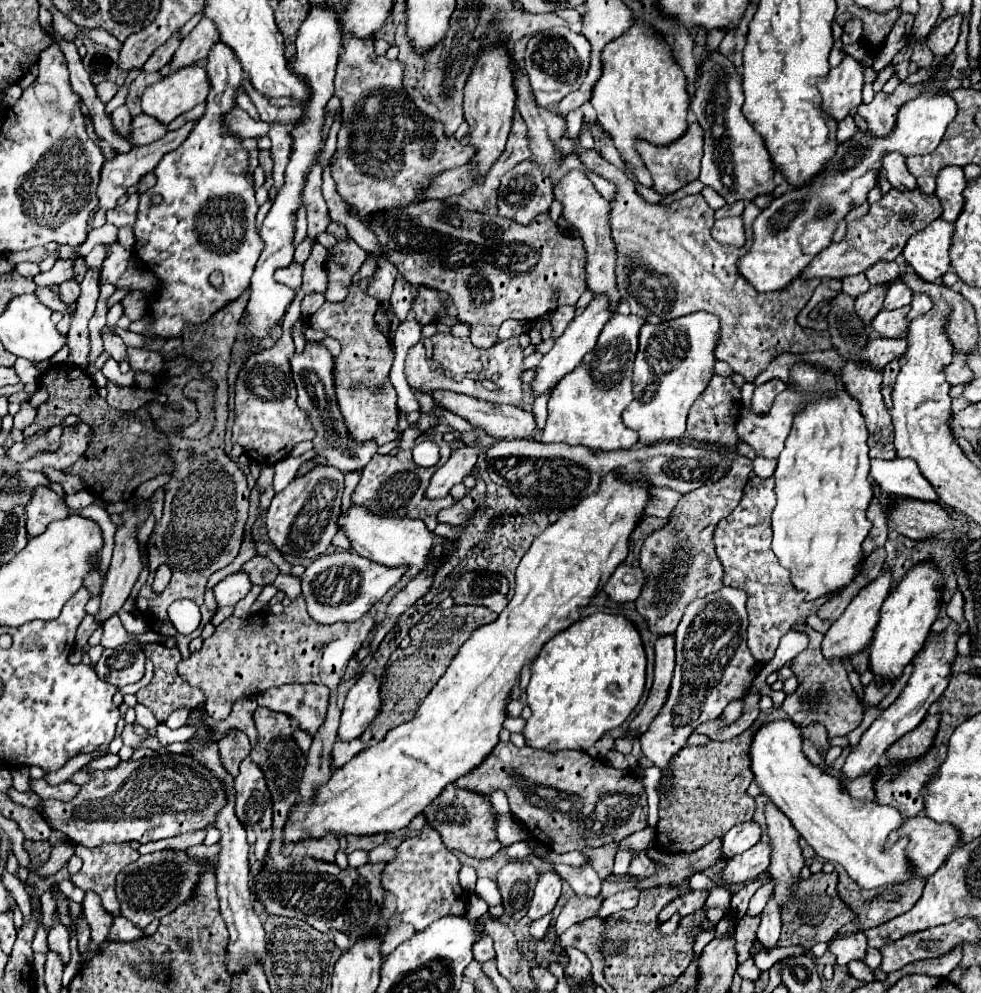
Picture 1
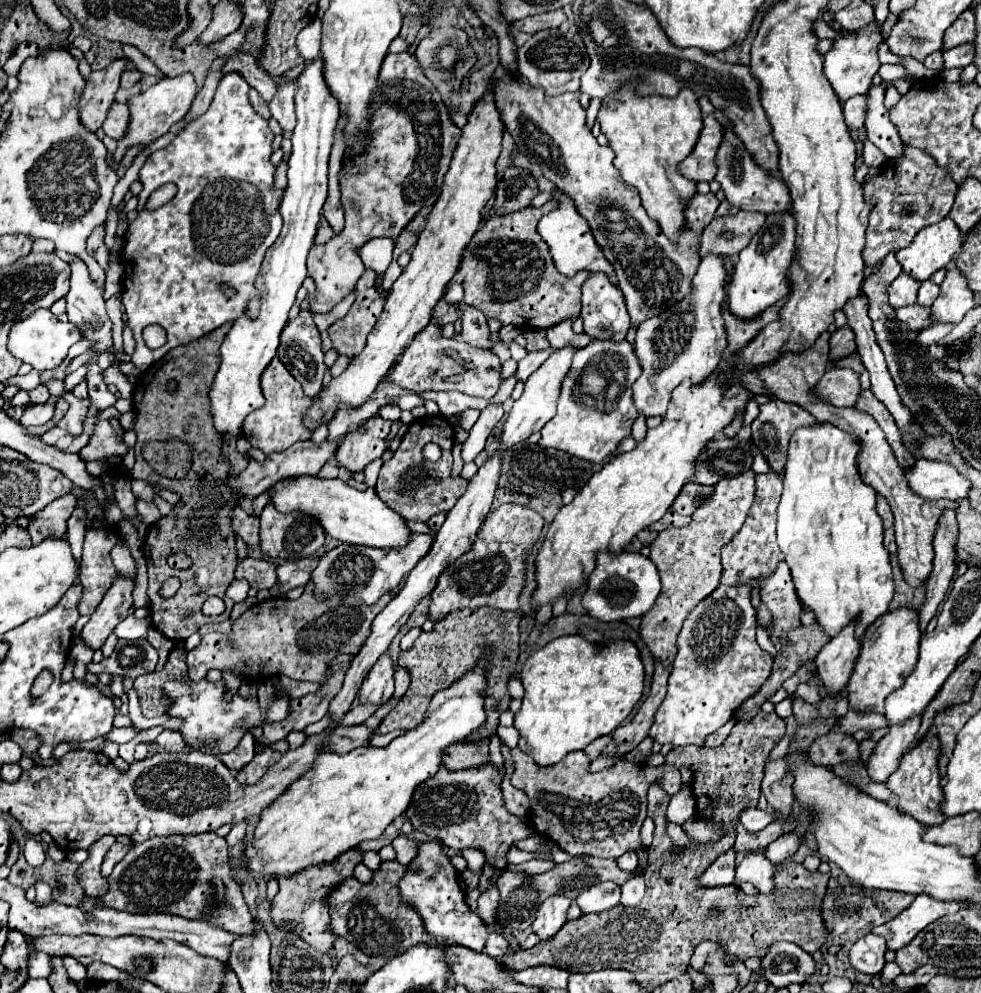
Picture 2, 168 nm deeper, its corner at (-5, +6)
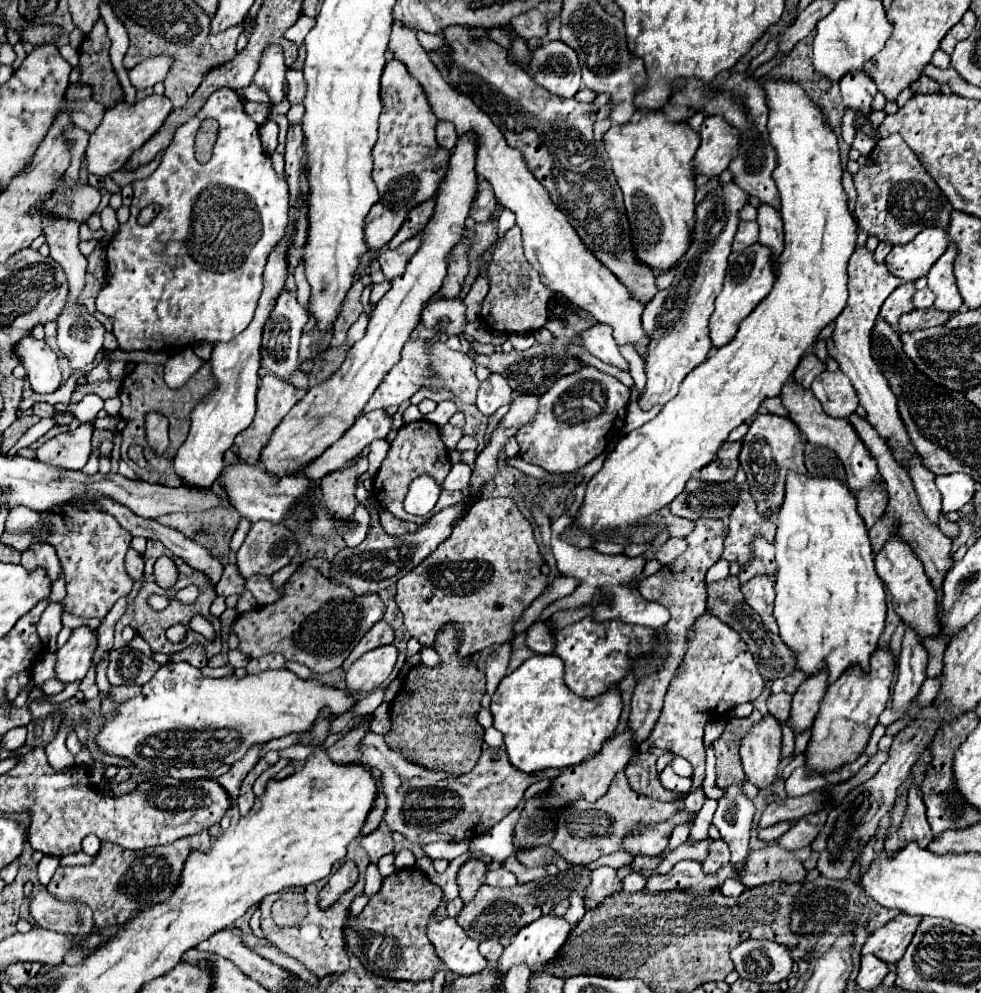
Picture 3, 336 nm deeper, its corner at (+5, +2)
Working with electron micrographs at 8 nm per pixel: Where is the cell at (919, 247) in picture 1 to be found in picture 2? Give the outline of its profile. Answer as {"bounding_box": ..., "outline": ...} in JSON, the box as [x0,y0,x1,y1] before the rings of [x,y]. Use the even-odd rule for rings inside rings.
{"bounding_box":[897,216,961,282],"outline":[[[947,216],[943,218],[943,222],[923,228],[915,236],[915,242],[911,242],[911,246],[901,248],[897,252],[897,262],[907,274],[923,282],[929,280],[937,270],[945,268],[961,250],[961,244],[961,230]]]}

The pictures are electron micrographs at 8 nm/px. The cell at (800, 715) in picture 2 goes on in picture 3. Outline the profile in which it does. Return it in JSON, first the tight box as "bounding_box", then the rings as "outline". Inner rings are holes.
{"bounding_box":[767,692,791,722],"outline":[[[787,692],[771,694],[767,700],[767,708],[769,708],[771,716],[775,716],[779,722],[787,722],[789,714],[791,714],[791,694],[787,694]]]}

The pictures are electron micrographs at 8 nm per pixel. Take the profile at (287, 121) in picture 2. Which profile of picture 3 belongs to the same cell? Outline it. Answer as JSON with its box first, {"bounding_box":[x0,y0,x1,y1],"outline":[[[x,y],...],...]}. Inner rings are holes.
{"bounding_box":[253,46,289,104],"outline":[[[267,46],[253,82],[255,82],[255,86],[259,86],[263,92],[269,94],[273,104],[279,104],[285,98],[287,72],[289,72],[289,68],[285,66],[281,48],[279,46]]]}

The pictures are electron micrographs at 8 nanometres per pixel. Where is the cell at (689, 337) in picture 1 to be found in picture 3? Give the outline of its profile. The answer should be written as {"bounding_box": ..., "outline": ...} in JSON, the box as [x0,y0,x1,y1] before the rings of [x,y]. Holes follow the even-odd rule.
{"bounding_box":[639,184,747,410],"outline":[[[725,184],[723,194],[717,198],[703,200],[695,212],[695,230],[689,252],[677,268],[677,276],[667,290],[661,290],[649,306],[643,310],[643,330],[649,334],[649,350],[645,352],[645,374],[647,384],[639,396],[639,408],[651,410],[653,406],[665,406],[679,390],[681,380],[695,366],[699,366],[709,350],[709,316],[713,302],[721,292],[725,280],[727,258],[731,254],[731,242],[737,230],[737,212],[747,202],[747,194],[735,184]]]}

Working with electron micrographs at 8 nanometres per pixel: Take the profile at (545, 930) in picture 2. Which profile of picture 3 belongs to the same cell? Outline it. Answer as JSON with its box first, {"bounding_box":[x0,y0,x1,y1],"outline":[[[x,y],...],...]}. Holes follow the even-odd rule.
{"bounding_box":[491,914,571,974],"outline":[[[547,914],[531,922],[529,926],[521,928],[513,942],[505,948],[501,962],[491,966],[495,972],[507,974],[509,966],[525,962],[529,964],[531,972],[545,970],[543,964],[553,962],[561,944],[565,942],[571,924],[557,914]]]}

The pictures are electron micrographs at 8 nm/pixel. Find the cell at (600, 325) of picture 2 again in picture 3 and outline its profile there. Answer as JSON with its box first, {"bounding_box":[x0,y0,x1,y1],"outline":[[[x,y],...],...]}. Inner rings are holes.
{"bounding_box":[577,322,629,370],"outline":[[[595,322],[593,326],[589,326],[589,330],[583,330],[577,336],[577,342],[583,344],[599,360],[613,364],[613,366],[619,366],[621,370],[629,370],[629,364],[619,354],[619,346],[617,346],[609,326],[601,326],[601,322]]]}

